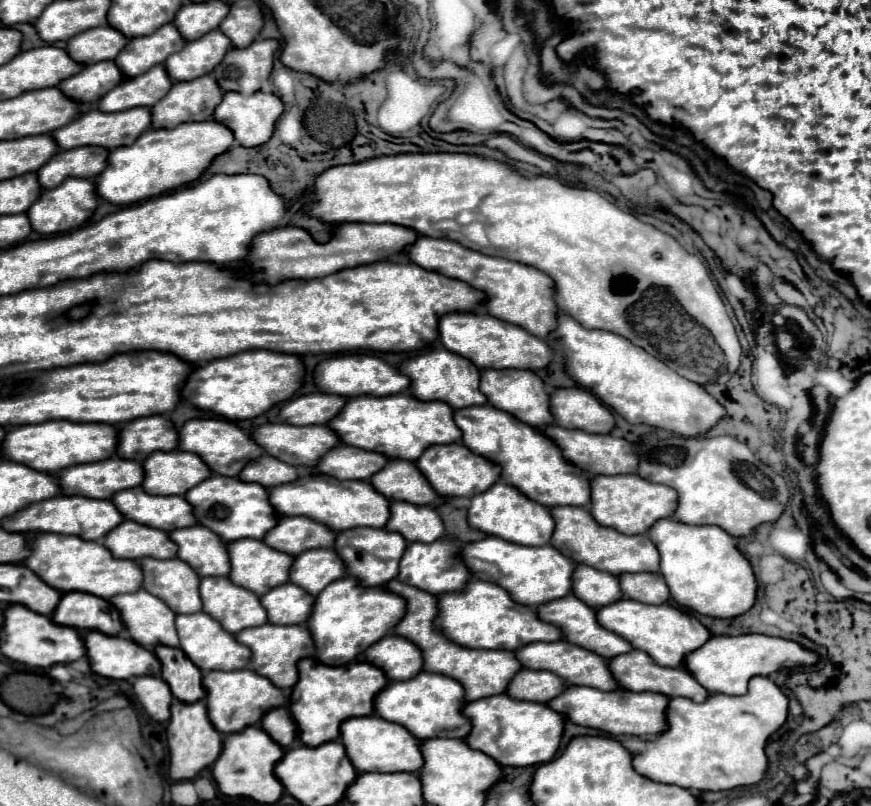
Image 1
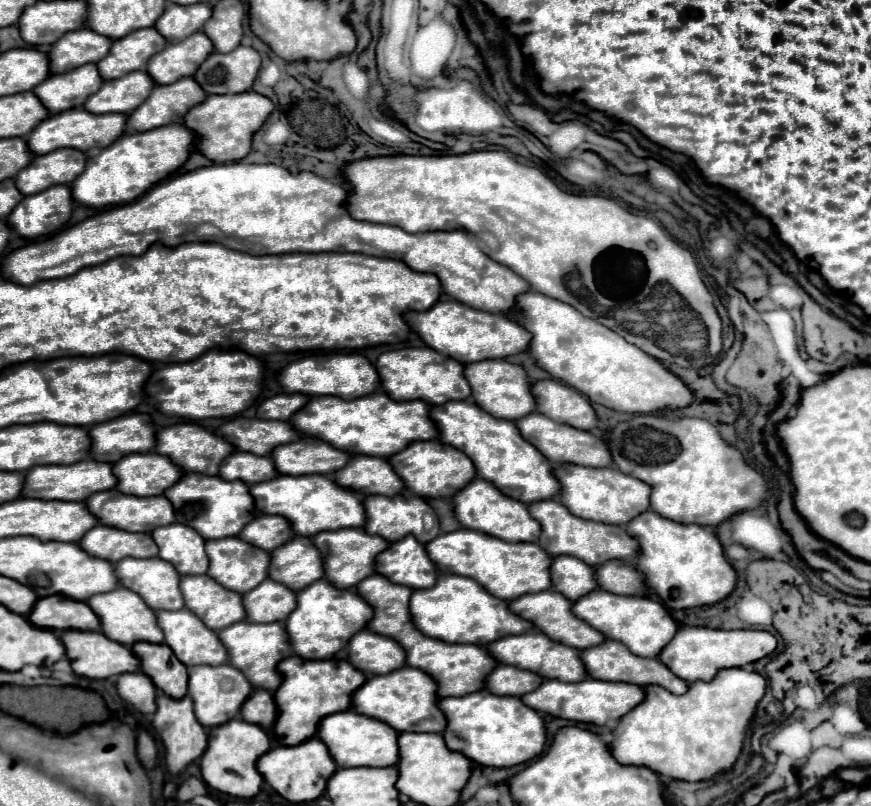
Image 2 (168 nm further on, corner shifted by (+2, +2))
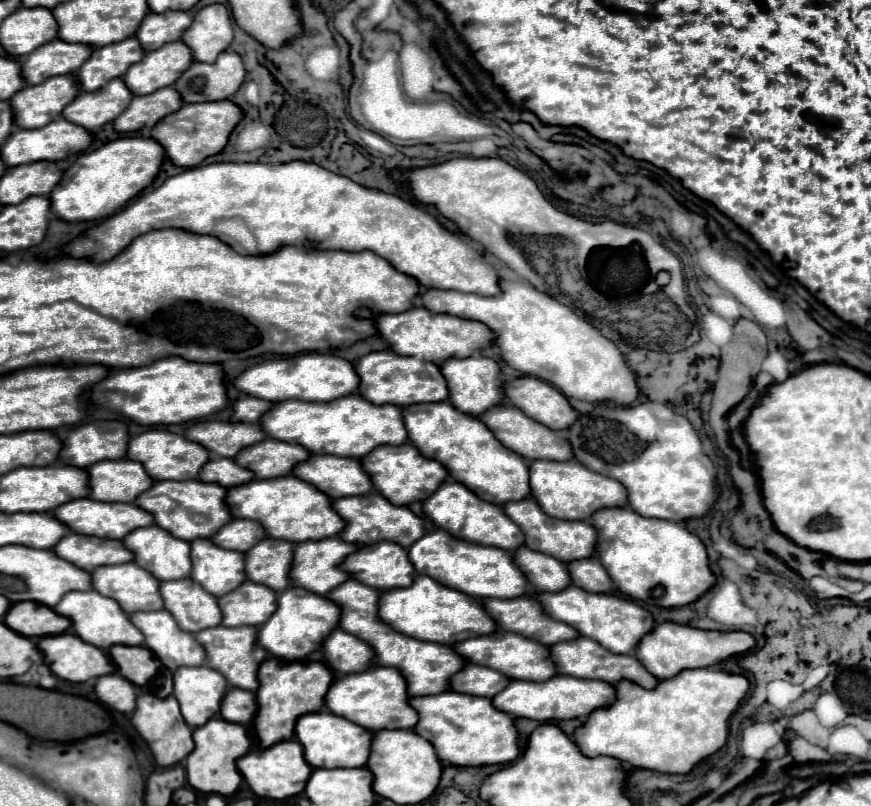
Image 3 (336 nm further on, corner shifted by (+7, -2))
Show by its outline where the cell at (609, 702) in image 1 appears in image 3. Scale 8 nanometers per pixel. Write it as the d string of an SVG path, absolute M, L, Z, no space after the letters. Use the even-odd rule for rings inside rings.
M555 676L547 682L525 682L513 680L503 692L493 698L495 708L517 716L531 718L539 722L547 720L585 720L591 712L599 708L609 708L615 702L615 688L611 684L603 684L603 680L575 680L573 676Z

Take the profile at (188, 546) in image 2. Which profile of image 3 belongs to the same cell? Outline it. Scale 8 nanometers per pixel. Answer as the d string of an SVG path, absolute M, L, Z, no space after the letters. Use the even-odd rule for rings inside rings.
M159 526L137 528L123 538L123 544L135 552L135 562L149 570L157 580L179 580L191 576L193 564L189 542L171 536Z

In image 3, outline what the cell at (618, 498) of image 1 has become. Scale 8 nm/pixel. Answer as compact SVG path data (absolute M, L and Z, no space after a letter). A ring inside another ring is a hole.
M533 460L529 464L531 470L531 496L539 502L539 506L553 518L561 520L589 520L599 508L623 508L629 504L627 490L619 480L611 480L609 476L599 476L599 472L591 472L585 464L577 460L567 462L551 462L551 460Z

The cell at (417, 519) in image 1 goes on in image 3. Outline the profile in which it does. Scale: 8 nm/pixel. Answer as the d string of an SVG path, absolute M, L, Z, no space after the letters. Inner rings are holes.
M369 492L367 496L349 496L333 500L333 508L341 514L341 518L347 522L345 530L341 532L341 538L353 544L377 544L383 540L391 540L401 544L403 548L411 548L419 536L425 534L423 520L415 516L407 506L395 506L379 492Z

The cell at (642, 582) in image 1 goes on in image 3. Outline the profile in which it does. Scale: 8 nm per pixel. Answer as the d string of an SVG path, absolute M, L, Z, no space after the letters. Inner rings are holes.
M597 556L571 562L569 564L569 574L571 574L573 584L587 590L587 592L607 594L607 592L613 590L613 580L609 578L607 570L603 568L603 564Z

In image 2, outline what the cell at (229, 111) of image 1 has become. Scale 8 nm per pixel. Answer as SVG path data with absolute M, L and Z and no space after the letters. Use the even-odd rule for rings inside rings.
M252 90L242 94L226 94L226 96L206 96L204 102L192 106L184 116L184 126L196 134L194 148L212 162L228 164L238 162L250 152L252 134L264 124L264 120L274 110L274 104Z

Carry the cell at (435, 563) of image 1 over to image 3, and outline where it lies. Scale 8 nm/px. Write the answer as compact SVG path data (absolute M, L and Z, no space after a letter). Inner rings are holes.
M395 542L363 546L359 552L347 556L343 570L351 578L359 578L359 582L381 592L407 588L415 580L415 568L407 560L407 550Z

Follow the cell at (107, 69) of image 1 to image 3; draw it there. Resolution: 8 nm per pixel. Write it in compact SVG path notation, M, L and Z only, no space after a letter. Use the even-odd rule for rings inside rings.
M75 74L53 76L37 86L27 86L11 98L15 124L19 128L41 128L59 118L63 108L75 100L81 86Z

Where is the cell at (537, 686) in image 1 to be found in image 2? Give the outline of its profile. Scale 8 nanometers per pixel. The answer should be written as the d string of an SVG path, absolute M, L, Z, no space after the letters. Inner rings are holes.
M498 664L486 680L486 690L500 696L522 696L526 692L532 692L538 688L544 680L528 670L520 670L516 666Z

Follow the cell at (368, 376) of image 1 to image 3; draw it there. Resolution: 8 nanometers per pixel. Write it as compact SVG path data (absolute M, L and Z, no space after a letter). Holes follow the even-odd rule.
M311 352L311 354L299 354L291 358L275 358L251 366L235 380L235 386L241 392L247 392L255 398L269 400L269 402L291 400L291 398L327 402L327 400L337 400L353 394L359 388L359 376L355 376L355 368L349 360L331 354Z

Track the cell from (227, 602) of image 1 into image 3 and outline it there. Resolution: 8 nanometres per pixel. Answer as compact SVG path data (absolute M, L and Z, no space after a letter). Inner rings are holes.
M183 578L161 582L165 608L173 614L179 628L197 634L205 628L219 626L223 620L219 602L213 594L203 590L195 580Z

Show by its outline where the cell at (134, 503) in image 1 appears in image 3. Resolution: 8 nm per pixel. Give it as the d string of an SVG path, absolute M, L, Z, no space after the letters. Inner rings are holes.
M79 498L79 500L71 500L59 508L55 508L53 516L63 522L65 526L69 526L69 530L77 532L77 534L87 534L87 536L99 536L99 538L115 538L121 540L125 538L129 532L137 530L137 528L145 528L145 526L153 526L155 518L145 512L143 508L139 508L137 504L121 504L121 502L99 502L93 498Z

